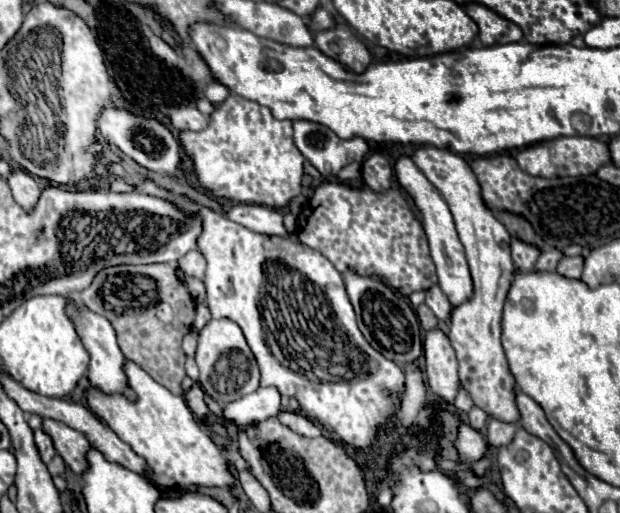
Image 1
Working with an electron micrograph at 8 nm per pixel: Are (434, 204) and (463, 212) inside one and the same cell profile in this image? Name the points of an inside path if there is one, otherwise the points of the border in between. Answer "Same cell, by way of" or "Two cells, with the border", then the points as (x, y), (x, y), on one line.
Two cells, with the border (411, 156), (414, 164), (436, 187), (436, 190), (440, 192), (446, 204), (448, 204), (458, 236), (460, 237), (460, 242), (465, 248), (469, 267)

